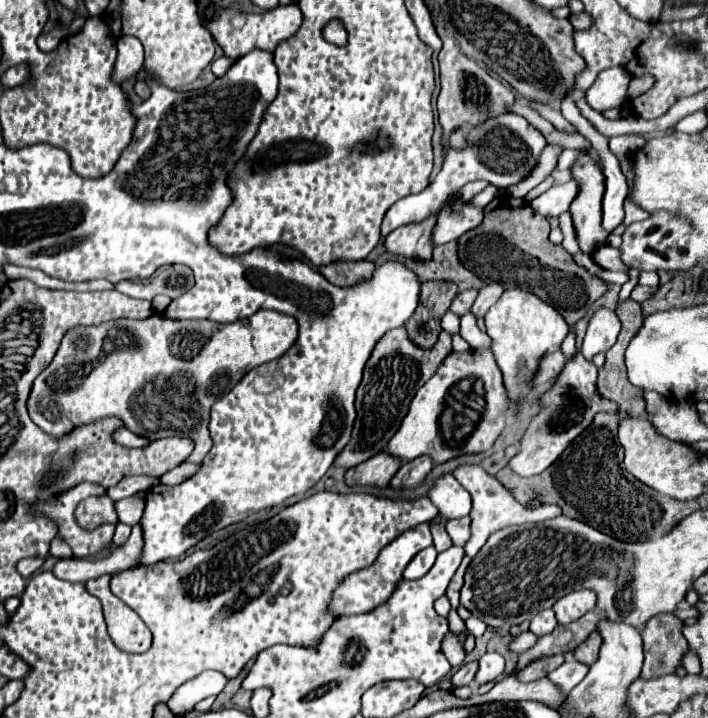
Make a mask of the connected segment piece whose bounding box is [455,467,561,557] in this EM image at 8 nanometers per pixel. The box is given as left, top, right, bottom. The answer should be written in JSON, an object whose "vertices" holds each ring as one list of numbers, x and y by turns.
{"vertices":[[459,467,455,471,455,479,471,493,473,507,471,507,471,539,465,543,465,553,469,557,475,557,477,551,487,543,487,539,505,527,511,525,523,525,523,523,533,523,533,521,543,521,543,519,553,519,561,515,561,507,557,505,543,505,537,511,525,509,521,503,515,501,515,497,489,473,485,473,481,467]]}

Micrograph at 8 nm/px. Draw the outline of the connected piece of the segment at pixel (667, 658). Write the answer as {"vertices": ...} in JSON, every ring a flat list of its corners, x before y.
{"vertices":[[659,613,641,631,645,647,643,677,673,673,687,651,687,641,681,635,683,621,675,613]]}

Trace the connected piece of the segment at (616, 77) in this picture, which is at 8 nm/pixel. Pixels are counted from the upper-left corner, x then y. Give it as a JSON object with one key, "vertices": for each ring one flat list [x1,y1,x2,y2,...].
{"vertices":[[611,67,599,73,599,81,593,83,591,99,587,103,595,111,605,111,613,107,621,107,625,101,625,89,629,89,629,73,623,67]]}

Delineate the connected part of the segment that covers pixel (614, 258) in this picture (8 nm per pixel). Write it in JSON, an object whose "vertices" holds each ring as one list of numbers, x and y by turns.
{"vertices":[[603,243,599,245,591,259,599,265,599,267,605,267,605,269,611,269,611,271,623,271,625,273,625,265,621,265,621,249,613,249,611,245]]}

